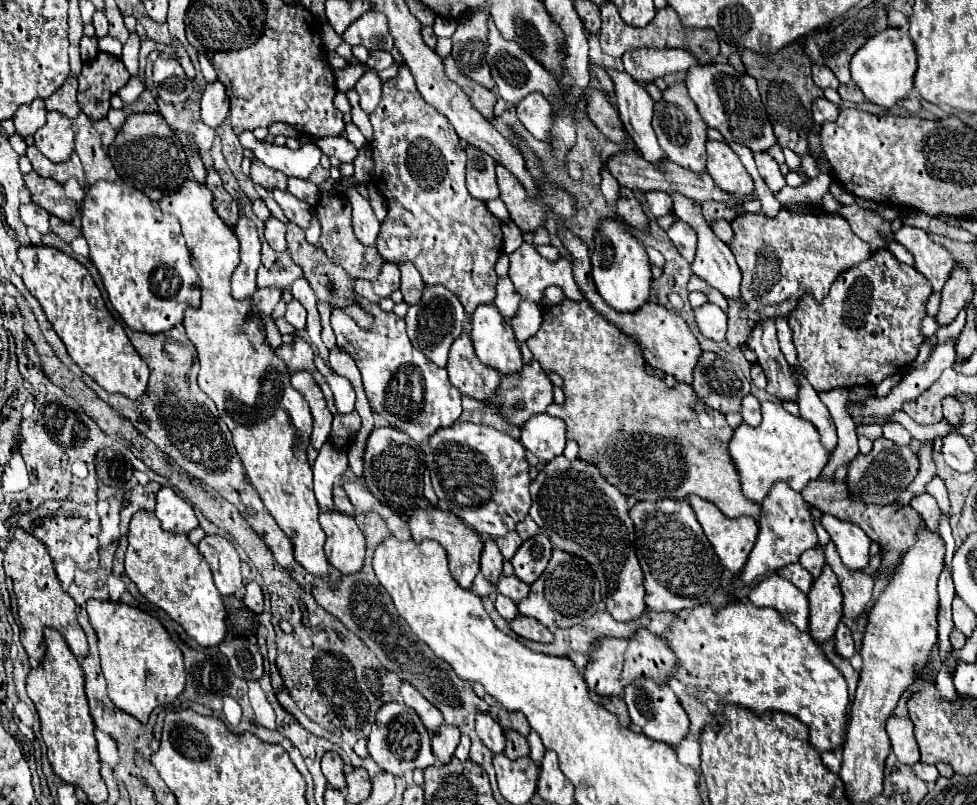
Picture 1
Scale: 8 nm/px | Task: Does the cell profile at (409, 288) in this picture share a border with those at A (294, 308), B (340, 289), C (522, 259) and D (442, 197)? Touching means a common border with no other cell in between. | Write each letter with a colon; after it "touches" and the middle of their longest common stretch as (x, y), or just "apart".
A: apart
B: apart
C: apart
D: touches (416, 269)

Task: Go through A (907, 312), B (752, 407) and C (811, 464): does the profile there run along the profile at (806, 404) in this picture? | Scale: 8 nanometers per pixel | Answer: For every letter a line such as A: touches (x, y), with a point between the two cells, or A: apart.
A: touches (809, 381)
B: apart
C: touches (816, 431)

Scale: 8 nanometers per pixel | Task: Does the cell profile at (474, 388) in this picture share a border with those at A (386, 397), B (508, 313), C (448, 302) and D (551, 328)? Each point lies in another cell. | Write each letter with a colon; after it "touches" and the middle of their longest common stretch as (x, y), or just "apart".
A: touches (451, 382)
B: apart
C: touches (449, 349)
D: apart

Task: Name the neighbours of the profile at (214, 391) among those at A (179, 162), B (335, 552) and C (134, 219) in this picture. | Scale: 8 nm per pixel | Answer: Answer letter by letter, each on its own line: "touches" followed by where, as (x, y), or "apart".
A: touches (175, 191)
B: touches (324, 540)
C: touches (190, 260)

